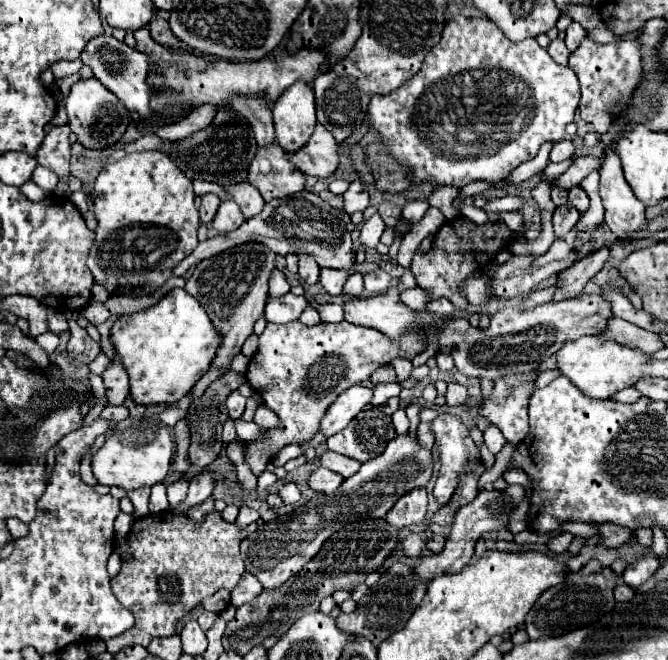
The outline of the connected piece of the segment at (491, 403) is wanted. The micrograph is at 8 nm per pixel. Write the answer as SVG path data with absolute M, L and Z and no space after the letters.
M536 373L502 377L482 407L486 419L502 431L508 443L518 445L528 435L528 399L534 381Z

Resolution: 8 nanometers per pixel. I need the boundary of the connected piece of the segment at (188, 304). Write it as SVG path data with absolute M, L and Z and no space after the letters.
M172 289L156 305L144 311L118 317L110 331L110 337L122 365L130 375L130 397L134 399L134 403L140 405L180 401L196 385L196 381L210 369L212 357L220 347L220 335L216 333L216 329L212 329L212 323L208 321L204 307L192 295L184 293L184 289Z

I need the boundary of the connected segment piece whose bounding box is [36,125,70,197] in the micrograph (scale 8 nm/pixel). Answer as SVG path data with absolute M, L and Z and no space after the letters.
M68 125L54 127L46 135L40 151L36 153L38 163L52 169L58 175L60 187L56 187L54 193L64 195L64 197L70 197L70 193L68 193L68 177L70 177L70 143L68 143L68 135L70 135Z

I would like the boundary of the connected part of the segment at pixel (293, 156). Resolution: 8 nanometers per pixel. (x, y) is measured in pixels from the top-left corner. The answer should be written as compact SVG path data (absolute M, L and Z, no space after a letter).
M318 123L308 143L296 153L288 153L288 159L306 175L328 177L338 167L336 141L332 133Z

